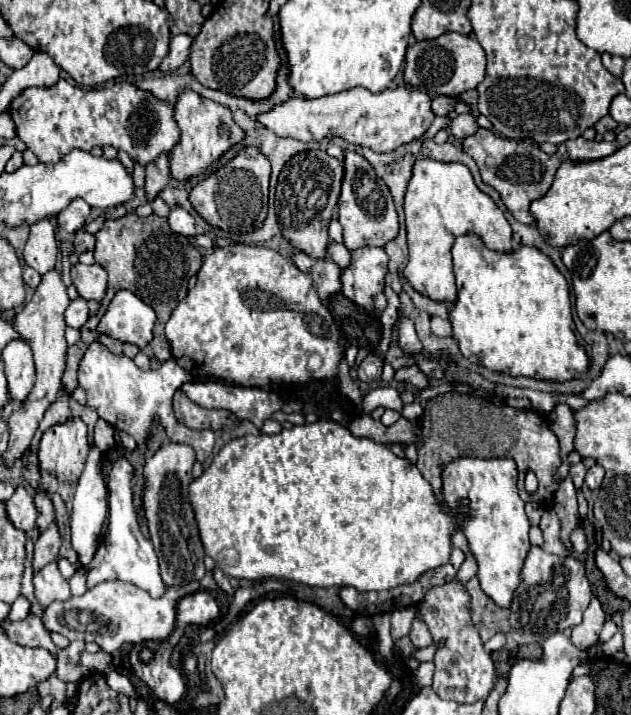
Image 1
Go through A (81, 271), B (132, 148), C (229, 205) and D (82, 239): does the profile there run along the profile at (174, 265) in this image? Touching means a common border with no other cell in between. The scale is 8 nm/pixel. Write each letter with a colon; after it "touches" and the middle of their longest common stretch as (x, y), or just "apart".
A: touches (106, 278)
B: apart
C: apart
D: touches (94, 242)

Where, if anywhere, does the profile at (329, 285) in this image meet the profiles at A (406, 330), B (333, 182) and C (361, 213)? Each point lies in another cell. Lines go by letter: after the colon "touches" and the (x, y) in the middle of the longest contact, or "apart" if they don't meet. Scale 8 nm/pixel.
A: apart
B: touches (309, 255)
C: apart

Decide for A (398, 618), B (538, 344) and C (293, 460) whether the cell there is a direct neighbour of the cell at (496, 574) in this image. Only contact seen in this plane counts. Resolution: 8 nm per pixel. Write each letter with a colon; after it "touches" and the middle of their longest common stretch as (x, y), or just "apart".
A: apart
B: apart
C: touches (453, 512)

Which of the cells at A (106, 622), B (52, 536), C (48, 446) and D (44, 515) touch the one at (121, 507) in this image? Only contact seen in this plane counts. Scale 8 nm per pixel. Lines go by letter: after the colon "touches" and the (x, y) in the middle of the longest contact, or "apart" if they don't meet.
A: touches (131, 584)
B: apart
C: apart
D: apart

